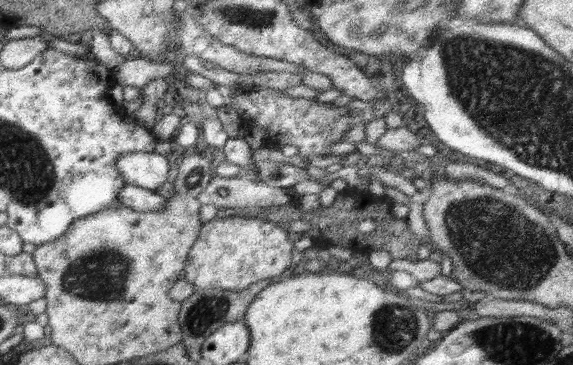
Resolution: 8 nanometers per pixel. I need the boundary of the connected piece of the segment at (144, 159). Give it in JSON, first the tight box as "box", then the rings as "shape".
{"box":[118,150,169,193],"shape":[[[157,150],[123,155],[118,160],[118,169],[128,184],[140,186],[154,193],[169,178],[167,158]]]}

